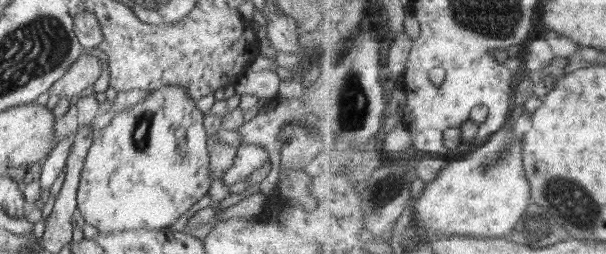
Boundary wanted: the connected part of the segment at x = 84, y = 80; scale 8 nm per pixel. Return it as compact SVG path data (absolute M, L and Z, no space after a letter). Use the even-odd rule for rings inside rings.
M86 52L64 72L64 75L54 82L49 94L55 96L79 96L85 88L91 88L103 72L102 62L90 52Z

